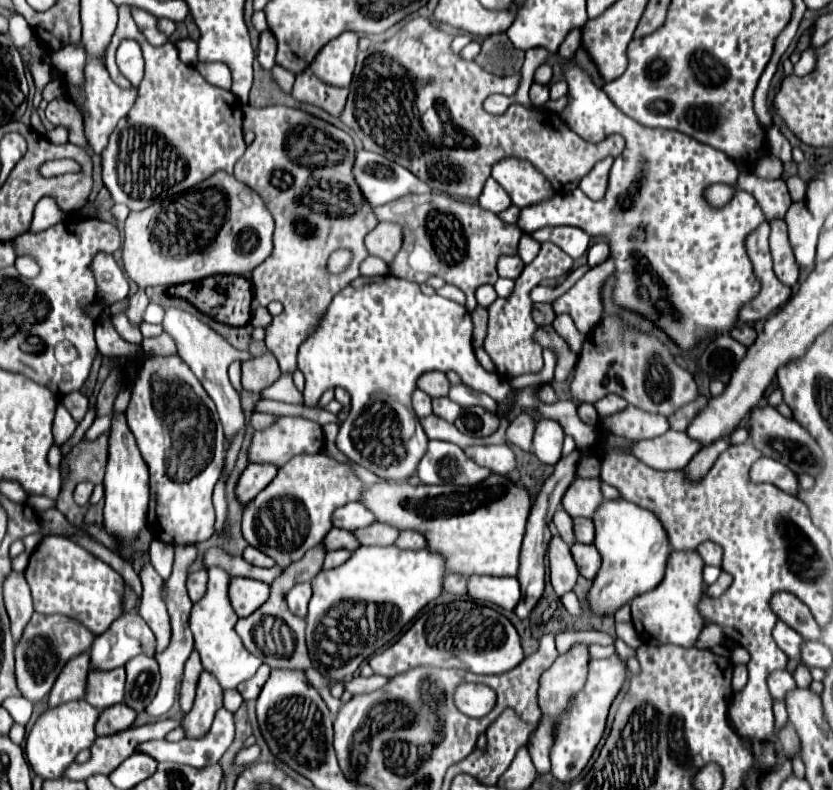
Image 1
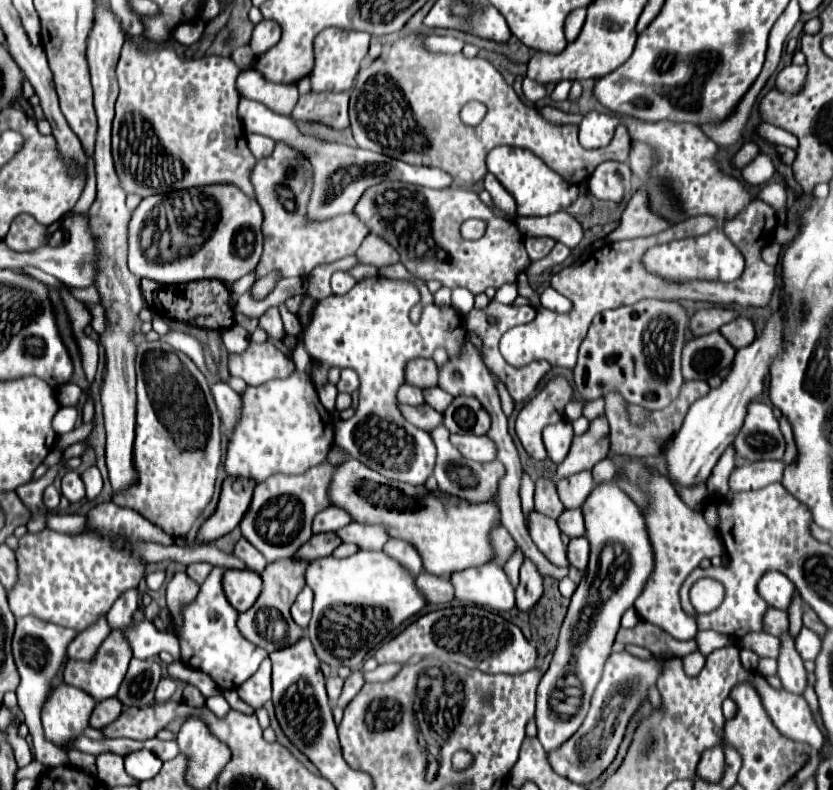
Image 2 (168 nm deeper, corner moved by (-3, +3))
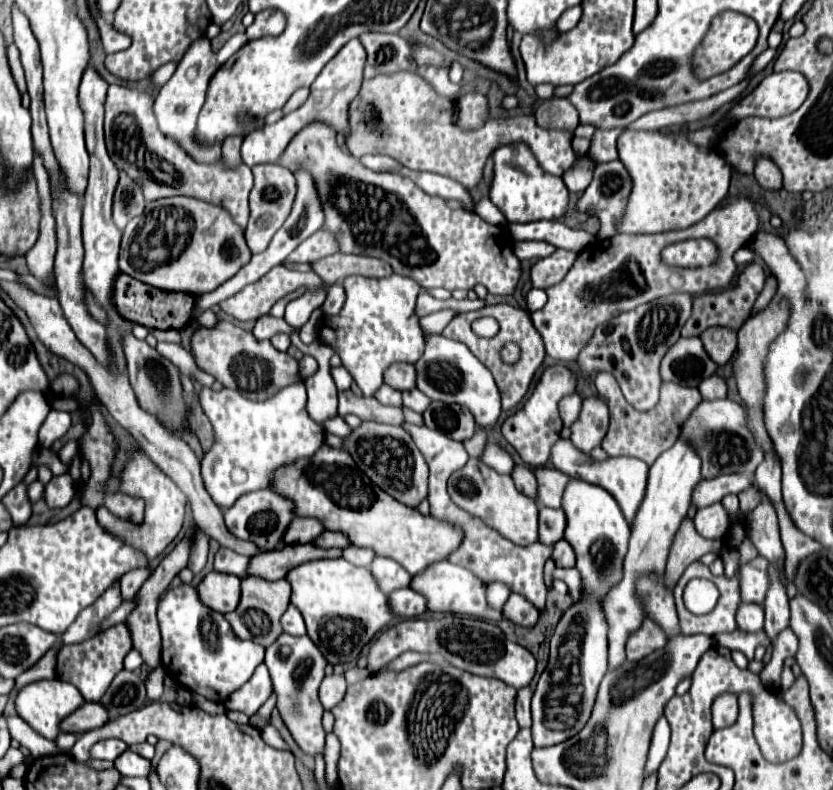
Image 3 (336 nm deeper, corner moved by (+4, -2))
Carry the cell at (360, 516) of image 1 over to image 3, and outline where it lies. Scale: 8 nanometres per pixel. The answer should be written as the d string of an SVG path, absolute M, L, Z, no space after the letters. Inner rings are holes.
M295 517L293 523L289 523L289 531L285 531L285 545L301 545L311 543L319 533L323 531L323 525L317 523L317 519L311 517Z

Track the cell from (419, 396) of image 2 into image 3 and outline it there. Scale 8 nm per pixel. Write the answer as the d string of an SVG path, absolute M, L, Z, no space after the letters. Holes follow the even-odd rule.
M381 385L381 387L377 389L375 399L377 399L379 403L383 403L383 405L401 407L401 391L397 391L397 389L389 387L389 385Z

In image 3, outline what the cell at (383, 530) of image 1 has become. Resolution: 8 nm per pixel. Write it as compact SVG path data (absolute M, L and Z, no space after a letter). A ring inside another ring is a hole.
M323 531L315 541L313 545L317 547L323 547L323 549L331 549L331 547L347 547L349 541L343 533L335 533L335 531Z

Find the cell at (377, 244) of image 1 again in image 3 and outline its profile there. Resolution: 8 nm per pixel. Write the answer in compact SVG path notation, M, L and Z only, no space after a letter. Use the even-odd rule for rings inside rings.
M327 255L325 259L319 259L317 263L311 263L313 271L325 281L325 283L337 283L349 275L363 275L363 277L389 277L393 269L389 263L365 257L365 255Z

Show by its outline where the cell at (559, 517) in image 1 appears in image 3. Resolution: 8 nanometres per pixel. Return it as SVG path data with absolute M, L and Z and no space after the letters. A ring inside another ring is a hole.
M515 465L511 479L513 479L515 487L517 487L523 495L535 499L535 495L537 495L537 479L535 479L535 475L531 473L529 467L525 467L525 465Z

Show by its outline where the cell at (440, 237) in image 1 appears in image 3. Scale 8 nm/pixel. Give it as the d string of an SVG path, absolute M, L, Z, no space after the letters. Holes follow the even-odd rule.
M311 123L301 129L277 161L291 173L299 169L309 171L317 183L317 195L321 195L321 207L325 211L323 229L337 235L341 243L341 253L367 255L381 261L387 261L395 273L415 279L421 287L445 287L453 289L473 289L481 283L493 295L511 295L519 275L519 259L513 253L513 239L505 227L485 223L477 213L463 209L449 209L441 197L431 197L419 189L409 177L397 173L377 173L369 171L359 159L345 155L335 143L335 131L325 123Z

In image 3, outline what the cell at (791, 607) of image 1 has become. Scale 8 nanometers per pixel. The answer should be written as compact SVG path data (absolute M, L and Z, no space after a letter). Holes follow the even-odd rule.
M757 555L757 559L751 559L747 565L741 565L739 587L741 587L741 599L745 603L761 605L765 601L765 593L769 587L767 565L769 561L763 555Z

